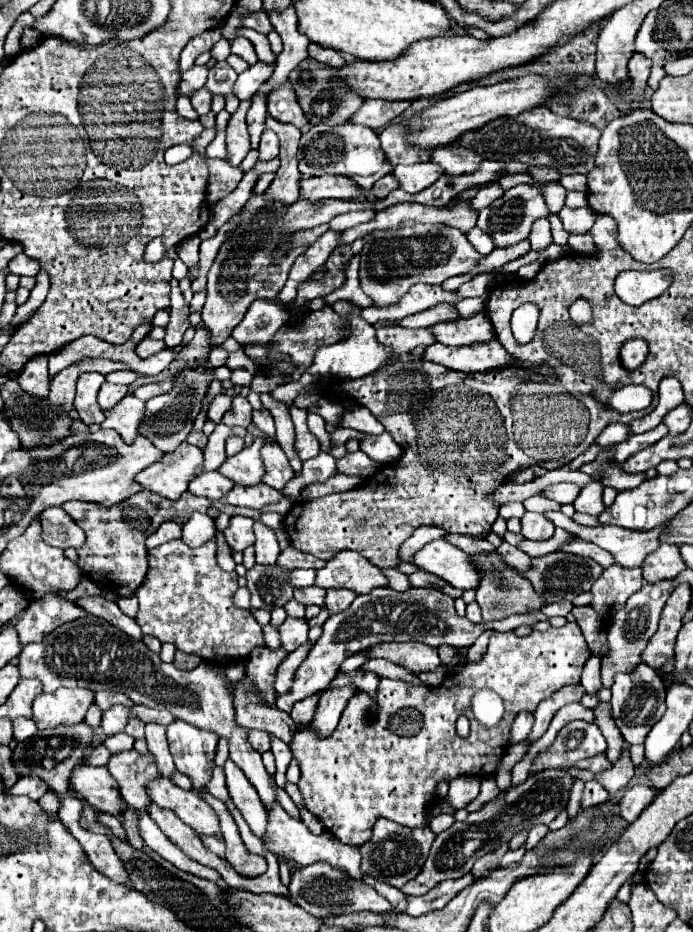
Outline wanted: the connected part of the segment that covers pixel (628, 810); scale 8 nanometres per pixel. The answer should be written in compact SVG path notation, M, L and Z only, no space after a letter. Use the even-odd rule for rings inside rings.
M632 786L632 788L626 788L626 792L622 794L622 798L618 800L618 810L620 810L620 816L628 822L634 822L642 808L648 806L652 800L654 800L656 792L654 788L650 786Z

